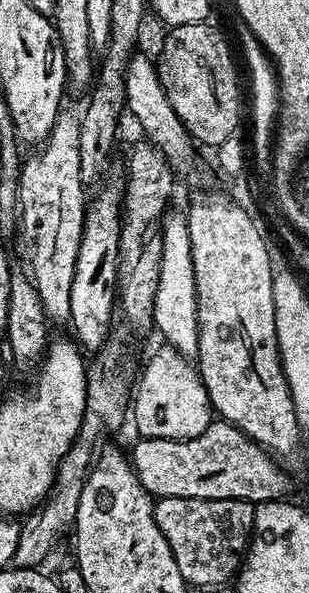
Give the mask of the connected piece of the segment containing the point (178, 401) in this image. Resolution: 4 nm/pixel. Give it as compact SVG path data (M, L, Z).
M165 344L162 347L162 350L155 351L146 360L142 370L140 367L139 381L135 386L135 397L131 402L131 422L137 425L136 433L143 438L194 438L202 434L209 423L214 421L215 411L209 405L205 385L201 383L194 363L172 346Z

